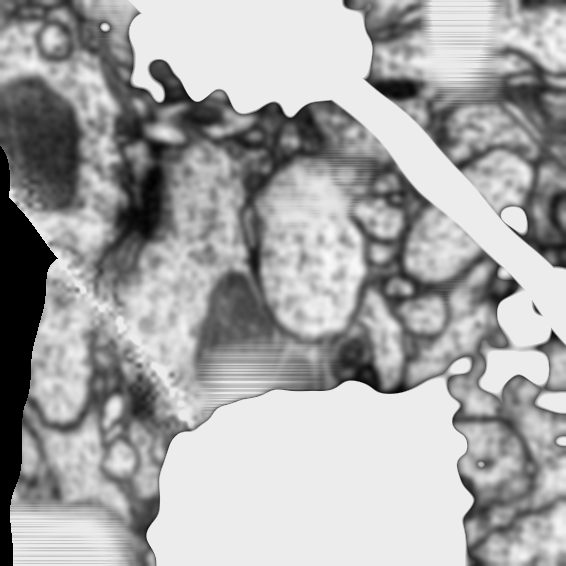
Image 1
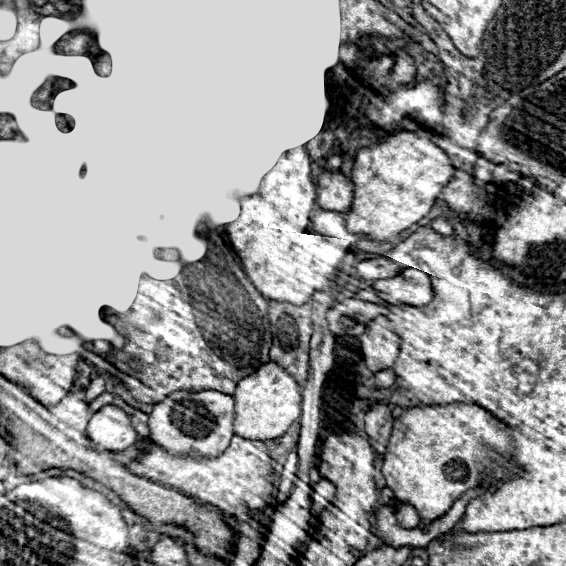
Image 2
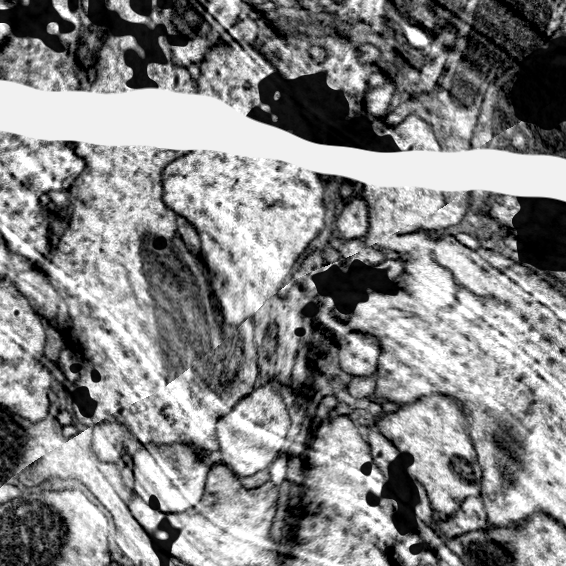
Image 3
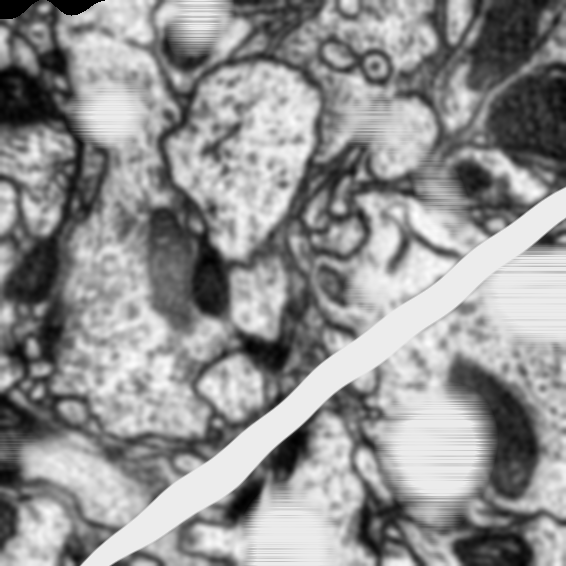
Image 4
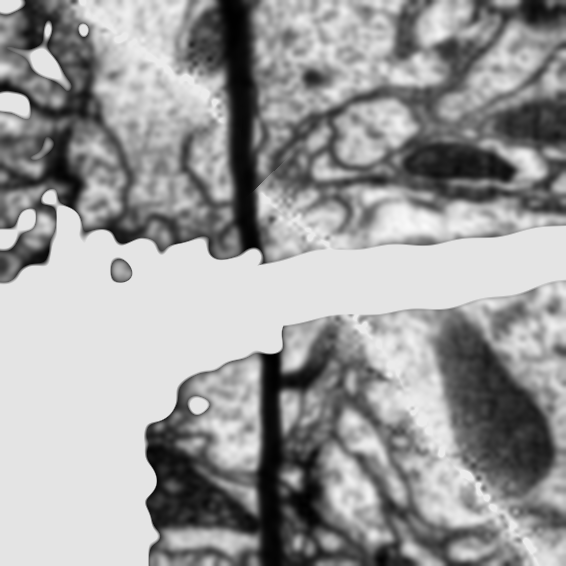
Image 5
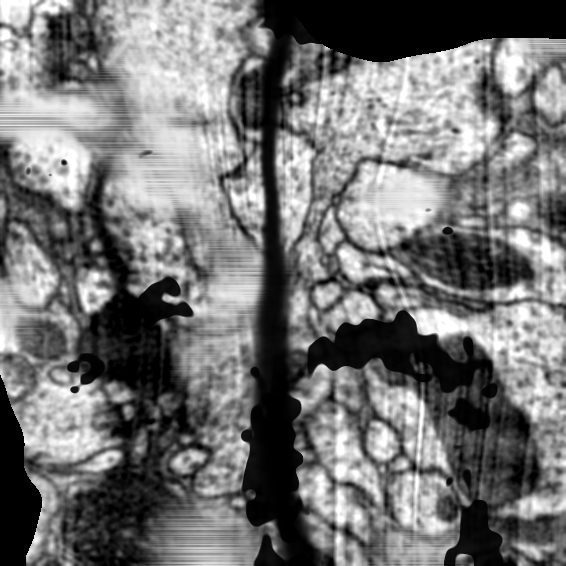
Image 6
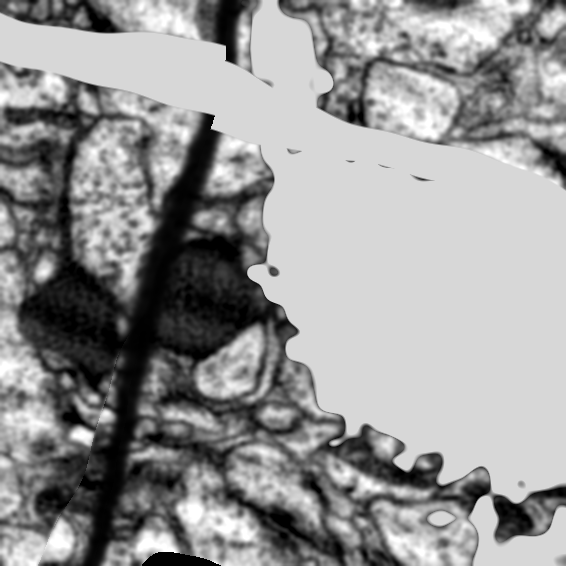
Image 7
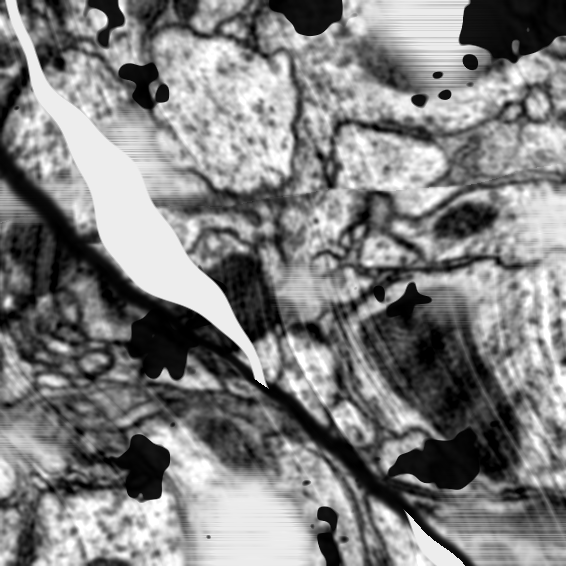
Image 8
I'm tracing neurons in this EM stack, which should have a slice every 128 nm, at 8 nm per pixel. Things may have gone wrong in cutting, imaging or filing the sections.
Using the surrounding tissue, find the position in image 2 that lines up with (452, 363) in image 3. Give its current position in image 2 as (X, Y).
(454, 372)

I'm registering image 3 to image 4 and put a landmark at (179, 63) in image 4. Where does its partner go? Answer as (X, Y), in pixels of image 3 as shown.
(187, 27)

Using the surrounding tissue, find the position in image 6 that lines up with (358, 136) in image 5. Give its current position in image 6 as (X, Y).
(369, 223)

